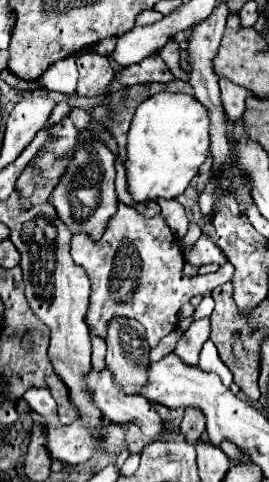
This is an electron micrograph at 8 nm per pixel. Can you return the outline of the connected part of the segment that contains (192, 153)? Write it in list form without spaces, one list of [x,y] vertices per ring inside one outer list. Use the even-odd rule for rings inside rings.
[[[155,93],[145,99],[131,121],[127,133],[127,191],[137,203],[147,199],[175,199],[197,175],[199,165],[209,155],[209,113],[191,95]]]

